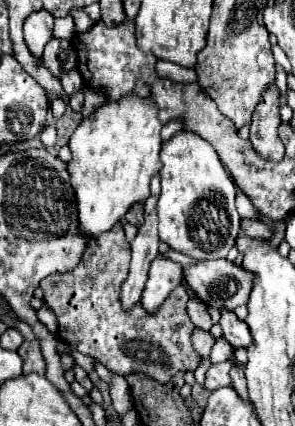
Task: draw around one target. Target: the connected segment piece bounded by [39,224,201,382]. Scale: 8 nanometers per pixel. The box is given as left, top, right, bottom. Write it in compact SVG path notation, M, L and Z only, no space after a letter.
M115 224L115 228L111 228L103 236L89 240L89 246L75 270L67 274L53 274L41 280L39 286L45 292L45 304L55 312L59 322L57 336L69 350L77 350L81 354L93 356L95 360L111 368L113 374L119 374L119 376L127 376L131 372L143 372L155 378L157 382L167 382L179 370L185 370L185 372L195 370L201 356L191 346L191 332L195 326L191 320L187 320L187 310L185 310L185 304L189 298L187 288L179 284L169 294L169 298L159 306L155 314L147 312L141 302L137 302L131 310L125 310L121 306L121 284L127 278L129 260L131 260L131 248L129 248L129 242L125 240L123 226Z

